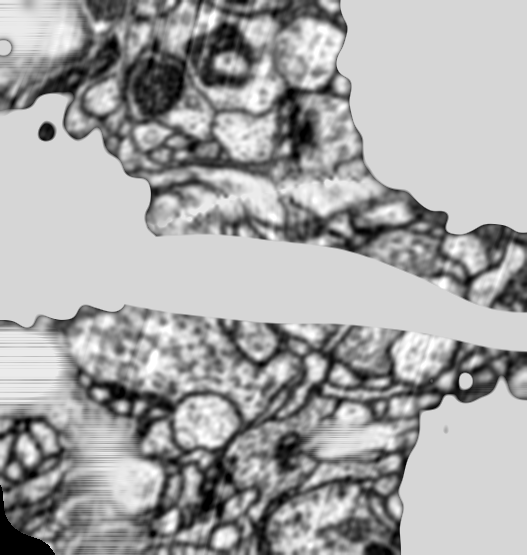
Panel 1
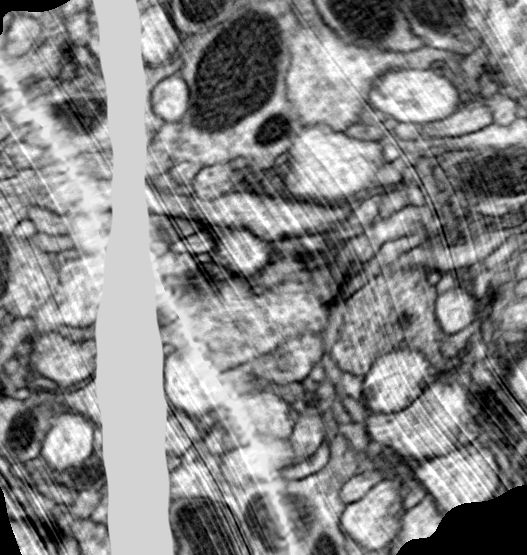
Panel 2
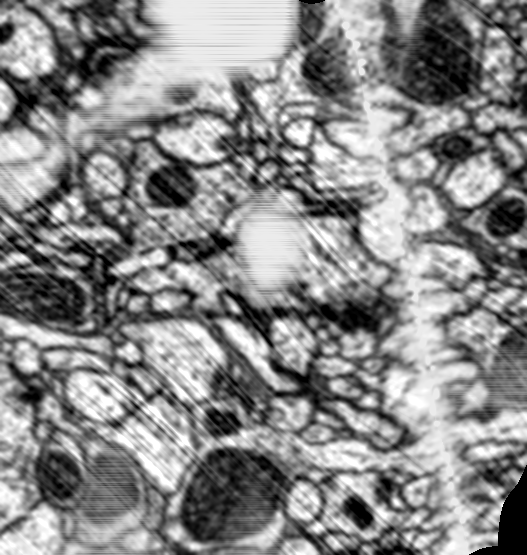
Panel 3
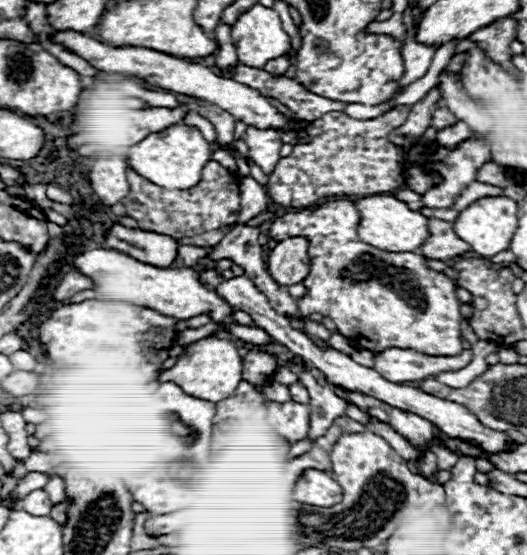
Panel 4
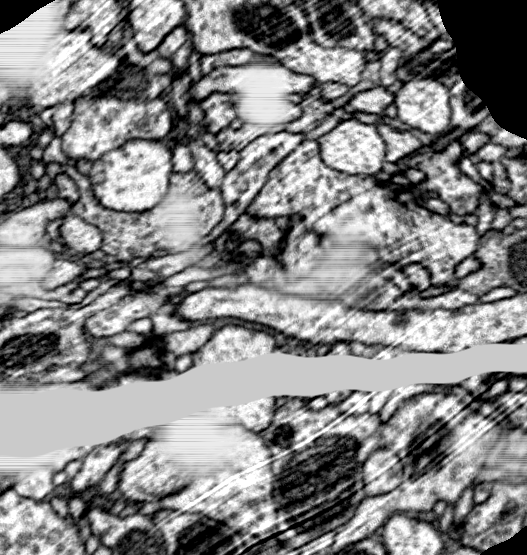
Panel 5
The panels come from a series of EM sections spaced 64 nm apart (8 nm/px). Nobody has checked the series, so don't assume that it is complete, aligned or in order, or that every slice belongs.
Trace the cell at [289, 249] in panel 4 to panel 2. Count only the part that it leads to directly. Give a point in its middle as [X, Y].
[242, 253]

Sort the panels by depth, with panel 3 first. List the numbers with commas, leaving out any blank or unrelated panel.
3, 2, 5, 1, 4

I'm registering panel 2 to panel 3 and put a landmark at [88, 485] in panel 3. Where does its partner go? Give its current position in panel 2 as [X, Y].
[395, 2]

